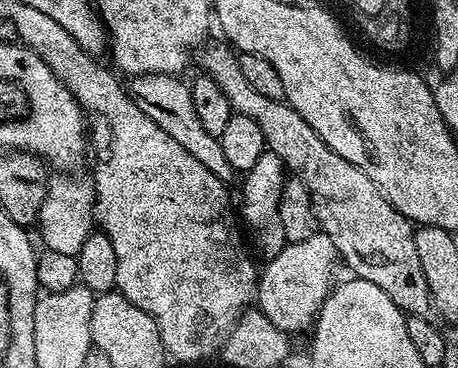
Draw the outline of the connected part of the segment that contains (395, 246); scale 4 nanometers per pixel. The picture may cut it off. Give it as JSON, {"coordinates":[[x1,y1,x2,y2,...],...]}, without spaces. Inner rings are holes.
{"coordinates":[[209,42,199,52,203,74,208,75,226,93,233,112,242,117,250,117,262,129,264,146,284,162,285,168,295,178,301,179,312,198,312,208,316,226,330,241,334,241,337,256,349,267,351,274,365,279,388,294,390,301,408,315,433,314,430,285,422,273,422,264,418,262,418,248,414,245,416,236,414,224,346,157,338,157,310,124,295,111,284,99,265,97,258,93,250,81,242,74,240,55,227,42]]}

